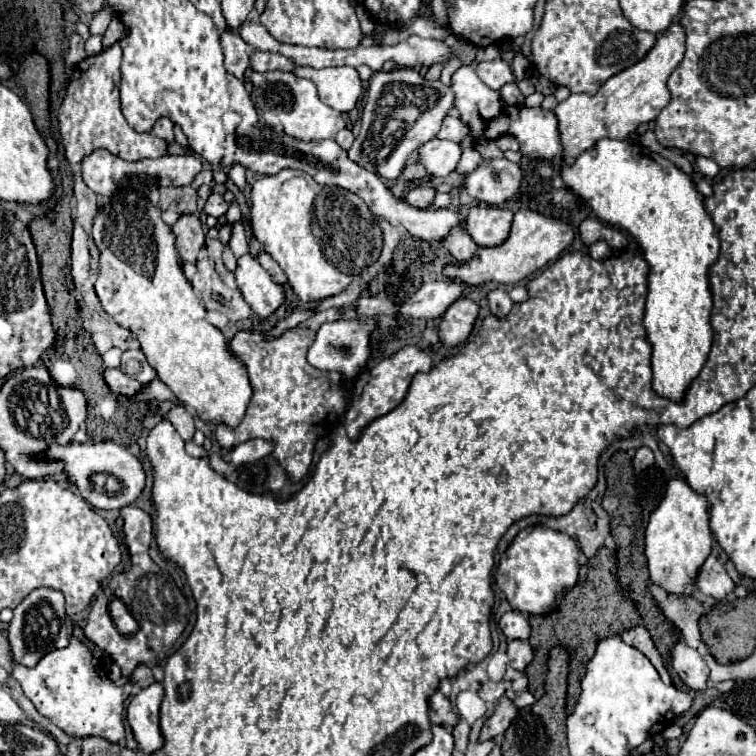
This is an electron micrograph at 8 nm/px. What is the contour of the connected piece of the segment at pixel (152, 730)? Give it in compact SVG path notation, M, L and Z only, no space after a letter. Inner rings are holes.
M153 683L141 689L127 707L127 721L139 743L139 749L153 753L161 749L163 737L159 731L159 705L163 699L163 685Z

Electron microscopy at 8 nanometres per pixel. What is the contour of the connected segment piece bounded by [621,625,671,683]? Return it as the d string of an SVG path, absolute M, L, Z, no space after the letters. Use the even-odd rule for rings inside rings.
M637 625L637 627L633 627L633 629L627 629L625 633L621 633L621 639L623 639L627 645L639 649L639 651L653 663L653 667L655 667L657 673L661 675L663 683L671 683L671 677L669 677L669 673L667 673L667 669L665 669L665 665L663 665L663 659L661 659L659 651L655 649L653 639L651 639L651 635L647 633L647 629L645 629L643 625Z

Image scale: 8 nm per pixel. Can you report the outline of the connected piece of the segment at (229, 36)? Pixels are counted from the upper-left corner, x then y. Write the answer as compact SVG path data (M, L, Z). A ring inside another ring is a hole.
M225 31L221 35L221 47L225 55L225 69L235 75L237 79L245 77L245 71L249 69L251 63L251 49L249 45L241 39L237 31Z

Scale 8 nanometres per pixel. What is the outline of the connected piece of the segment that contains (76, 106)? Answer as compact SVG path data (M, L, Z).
M119 43L95 57L83 59L73 69L63 103L59 107L59 131L69 165L79 165L81 159L95 149L107 149L125 161L141 161L165 155L167 143L163 139L155 137L153 133L137 133L127 125L120 106L119 79L115 77L115 73L120 73L121 65L117 59L121 59Z

